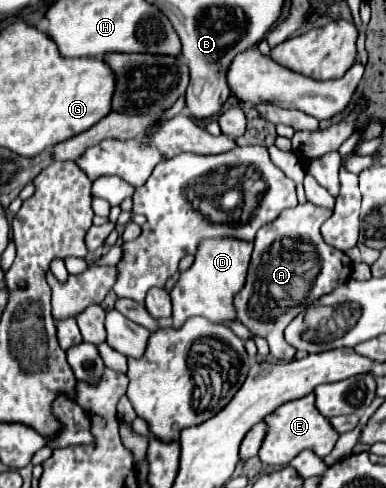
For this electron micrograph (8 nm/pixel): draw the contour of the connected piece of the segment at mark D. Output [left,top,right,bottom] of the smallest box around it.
[171,238,253,328]

